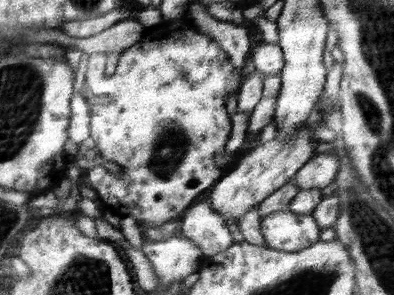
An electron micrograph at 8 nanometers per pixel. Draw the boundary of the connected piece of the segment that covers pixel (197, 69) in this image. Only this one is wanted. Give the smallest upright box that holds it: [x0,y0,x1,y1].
[85,27,241,225]

